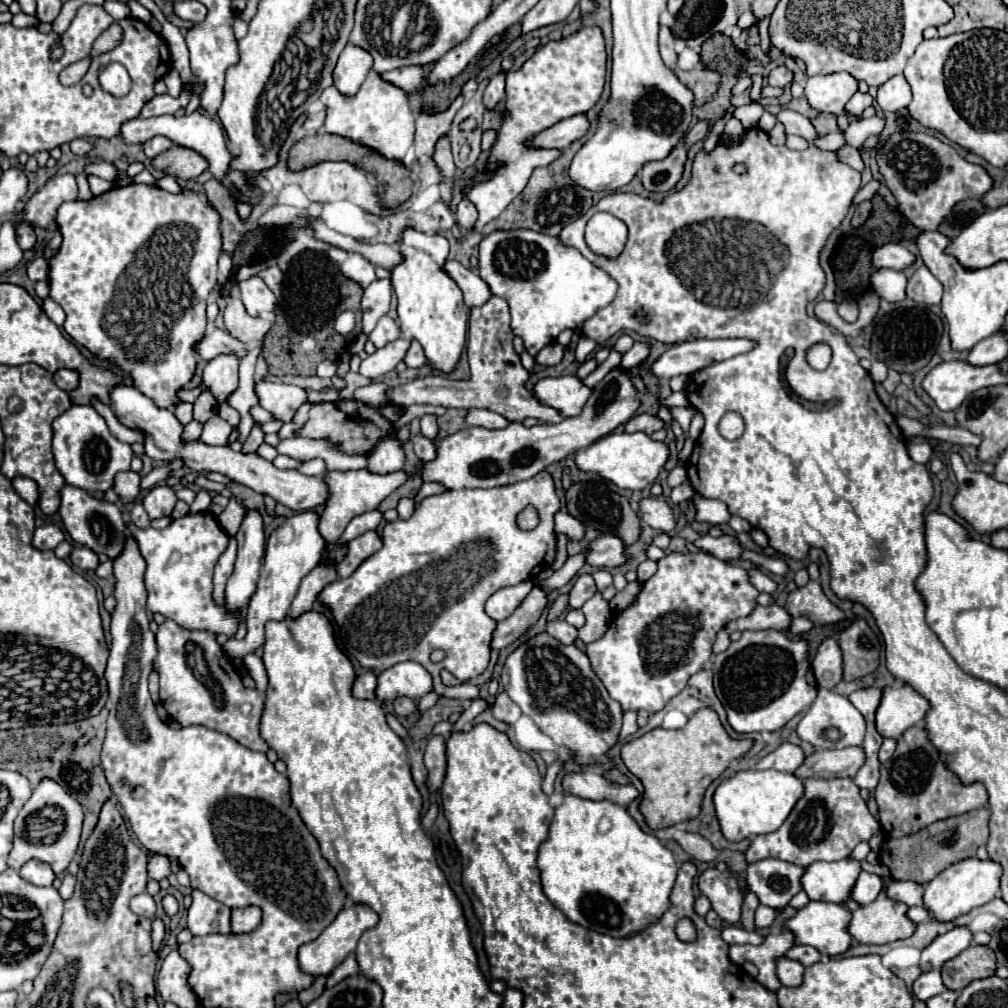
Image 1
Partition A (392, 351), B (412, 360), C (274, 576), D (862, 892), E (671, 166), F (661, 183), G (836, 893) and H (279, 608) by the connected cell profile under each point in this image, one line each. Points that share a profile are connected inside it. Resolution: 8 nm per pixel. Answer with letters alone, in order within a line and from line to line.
A
B
C H
D
E F
G

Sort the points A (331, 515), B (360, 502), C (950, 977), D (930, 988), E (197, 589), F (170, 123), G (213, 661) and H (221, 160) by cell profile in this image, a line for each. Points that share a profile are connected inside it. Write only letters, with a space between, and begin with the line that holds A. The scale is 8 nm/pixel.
A B
C
D
E
F H
G

